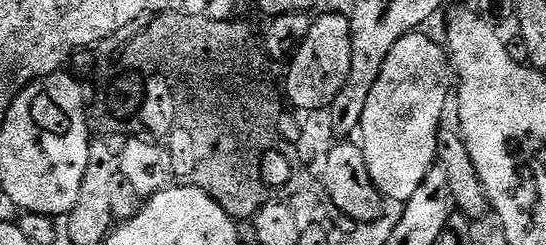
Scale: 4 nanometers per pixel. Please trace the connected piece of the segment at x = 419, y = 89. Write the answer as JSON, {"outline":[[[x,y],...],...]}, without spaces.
{"outline":[[[415,31],[394,43],[382,65],[381,74],[369,91],[358,130],[359,136],[364,136],[364,162],[368,164],[373,186],[399,203],[408,202],[414,191],[418,191],[422,179],[426,179],[428,172],[437,164],[439,131],[444,121],[444,108],[448,105],[448,73],[450,77],[450,57],[445,46],[427,37],[424,31]]]}

